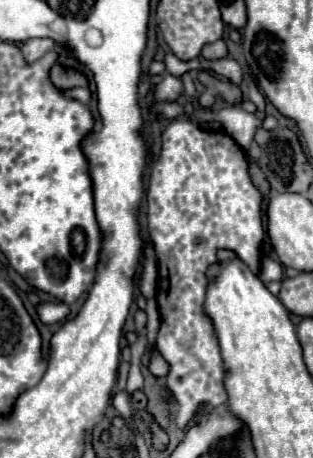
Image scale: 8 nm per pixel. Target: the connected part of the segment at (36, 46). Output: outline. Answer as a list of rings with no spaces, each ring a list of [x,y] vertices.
[[[29,39],[29,41],[21,43],[19,47],[21,47],[25,59],[27,59],[29,63],[33,63],[33,61],[37,61],[45,51],[53,49],[53,47],[55,47],[55,41],[53,41],[53,39]]]

